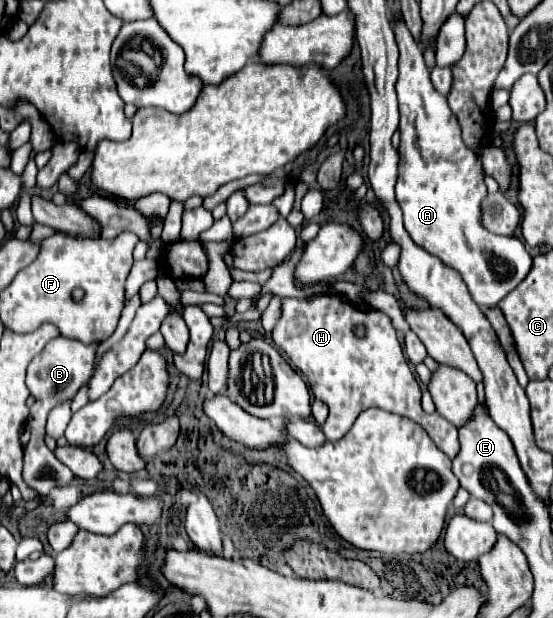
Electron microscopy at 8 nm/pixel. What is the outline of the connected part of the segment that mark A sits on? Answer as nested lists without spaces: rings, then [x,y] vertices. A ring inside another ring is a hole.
[[[392,21],[392,29],[399,49],[396,91],[402,133],[396,199],[404,213],[404,227],[416,245],[460,271],[480,307],[496,307],[528,275],[532,257],[520,239],[492,235],[480,225],[480,201],[486,197],[482,167],[464,145],[446,97],[434,91],[422,49],[414,43],[406,23]]]

